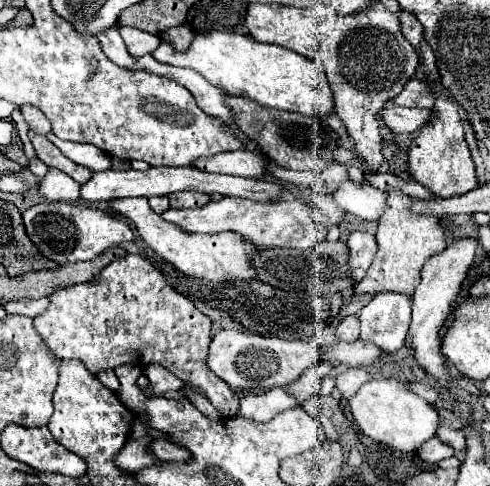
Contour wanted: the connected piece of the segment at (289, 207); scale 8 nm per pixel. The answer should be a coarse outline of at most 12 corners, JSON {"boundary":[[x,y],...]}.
{"boundary":[[222,197],[162,217],[188,233],[234,231],[310,251],[326,229],[298,199]]}

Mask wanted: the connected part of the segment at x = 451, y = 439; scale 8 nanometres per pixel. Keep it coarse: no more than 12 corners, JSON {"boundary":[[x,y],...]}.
{"boundary":[[440,425],[438,435],[454,451],[466,451],[464,431]]}

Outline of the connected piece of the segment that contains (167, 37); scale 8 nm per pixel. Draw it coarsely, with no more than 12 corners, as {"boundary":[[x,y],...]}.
{"boundary":[[188,25],[160,35],[176,51],[186,51],[194,39]]}

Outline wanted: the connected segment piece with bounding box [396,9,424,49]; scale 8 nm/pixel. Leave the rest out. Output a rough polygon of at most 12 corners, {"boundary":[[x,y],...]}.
{"boundary":[[398,9],[402,35],[418,49],[422,23],[406,9]]}

